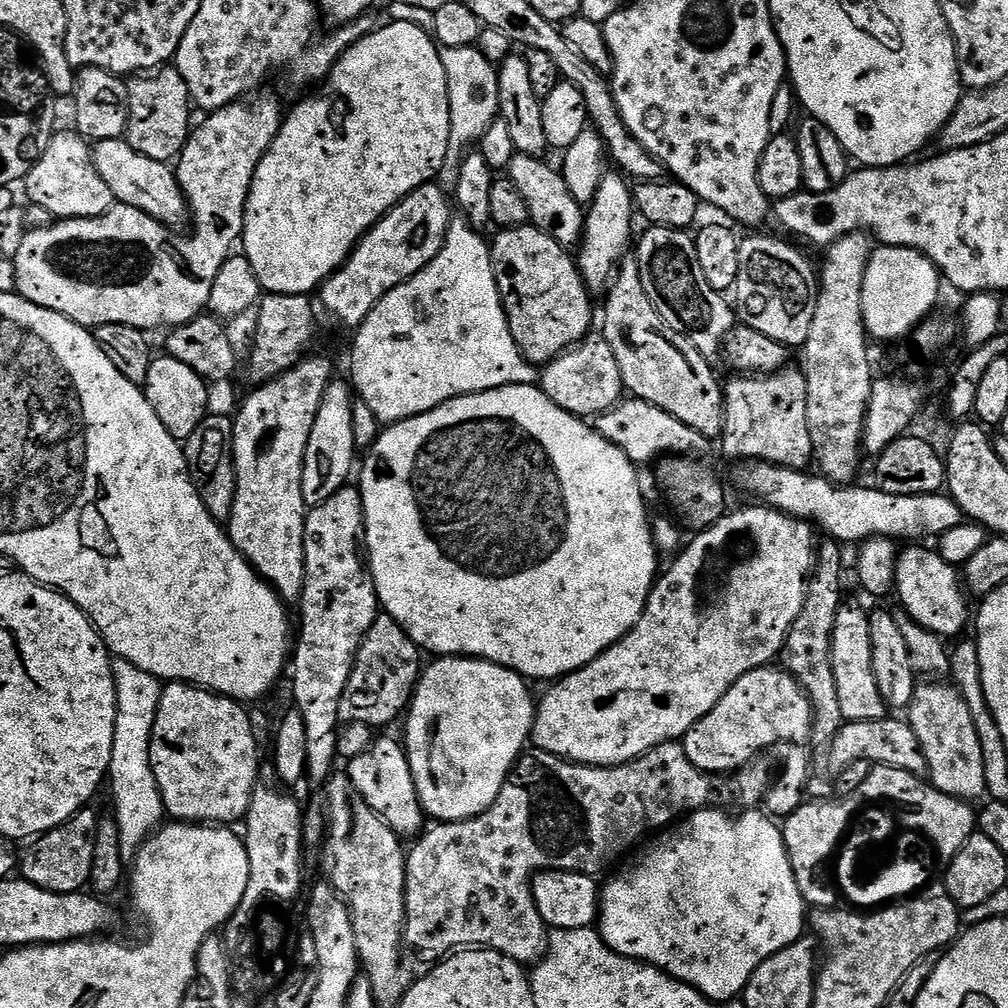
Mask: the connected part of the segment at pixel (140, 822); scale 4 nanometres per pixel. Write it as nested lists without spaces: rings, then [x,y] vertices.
[[[119,658],[113,659],[112,677],[116,687],[116,725],[107,779],[110,784],[112,780],[112,800],[116,803],[114,815],[122,838],[122,854],[132,858],[144,841],[166,820],[162,794],[158,790],[150,762],[150,742],[154,718],[158,714],[162,682],[154,674],[138,670],[134,662]]]

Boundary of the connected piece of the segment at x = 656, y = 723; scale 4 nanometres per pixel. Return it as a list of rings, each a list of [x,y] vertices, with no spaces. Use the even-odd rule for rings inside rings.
[[[767,506],[756,507],[760,508],[740,508],[737,512],[729,511],[714,526],[695,533],[691,537],[693,540],[689,542],[688,549],[686,544],[683,551],[675,557],[677,560],[673,562],[672,569],[665,576],[663,573],[653,584],[652,592],[648,596],[648,604],[644,607],[642,618],[638,618],[636,625],[614,646],[610,646],[598,658],[594,658],[594,662],[582,666],[577,672],[571,672],[568,676],[561,676],[549,687],[552,689],[544,697],[539,697],[530,737],[531,743],[533,745],[536,743],[535,747],[539,751],[560,756],[574,764],[587,764],[589,768],[616,768],[620,764],[629,764],[631,760],[645,756],[651,748],[679,741],[703,716],[710,714],[714,706],[718,706],[726,690],[730,690],[730,686],[734,686],[738,678],[771,665],[779,657],[790,626],[794,626],[806,602],[810,573],[815,569],[818,559],[818,539],[816,540],[815,534],[812,533],[814,528],[809,521],[785,516],[783,512]],[[735,580],[736,588],[730,589],[728,596],[716,596],[716,592],[722,591],[727,584],[732,584]]]

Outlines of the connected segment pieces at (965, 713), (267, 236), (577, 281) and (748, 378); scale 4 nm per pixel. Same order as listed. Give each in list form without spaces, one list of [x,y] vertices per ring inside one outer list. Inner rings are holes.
[[[948,682],[917,683],[914,698],[906,709],[906,719],[914,734],[918,734],[918,742],[926,754],[927,779],[939,792],[969,802],[976,802],[987,793],[982,742],[970,706],[966,706],[955,686]]]
[[[393,20],[385,25],[385,28],[377,27],[368,36],[354,42],[340,55],[330,74],[313,91],[317,92],[313,96],[306,97],[292,113],[289,111],[285,115],[284,123],[281,124],[274,142],[266,150],[262,162],[258,162],[246,202],[242,254],[250,262],[260,287],[265,293],[294,294],[295,296],[308,296],[315,293],[325,280],[330,279],[339,268],[343,268],[344,263],[348,261],[348,257],[369,228],[374,227],[391,208],[401,204],[411,192],[418,190],[424,184],[433,183],[444,165],[450,142],[450,98],[440,48],[430,33],[410,22]]]
[[[531,226],[506,228],[495,234],[496,241],[490,244],[493,272],[510,334],[529,363],[550,364],[593,331],[593,297],[580,277],[573,253],[558,246],[550,234]]]
[[[789,366],[769,376],[759,374],[736,374],[731,377],[724,389],[724,431],[718,443],[728,456],[737,456],[740,462],[777,464],[783,468],[801,470],[813,463],[812,443],[810,442],[810,422],[806,422],[806,377],[799,367]]]

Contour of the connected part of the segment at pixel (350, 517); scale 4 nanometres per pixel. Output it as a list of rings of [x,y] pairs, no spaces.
[[[345,486],[339,488],[330,498],[326,498],[326,502],[322,502],[317,508],[311,509],[304,518],[304,593],[300,596],[298,607],[300,607],[300,628],[298,624],[298,635],[294,640],[294,651],[290,656],[290,676],[292,672],[292,701],[294,707],[300,711],[302,718],[306,721],[306,766],[308,767],[306,776],[310,781],[323,785],[328,777],[333,775],[335,764],[338,764],[336,747],[338,746],[338,738],[336,733],[340,724],[340,715],[338,714],[338,706],[342,702],[342,690],[346,690],[346,682],[350,682],[350,674],[354,670],[354,662],[358,650],[362,646],[362,642],[366,638],[366,630],[370,630],[370,626],[374,622],[374,618],[378,615],[378,601],[376,599],[376,583],[372,581],[371,571],[366,563],[366,556],[362,549],[365,547],[364,542],[364,503],[360,497],[359,487]]]

